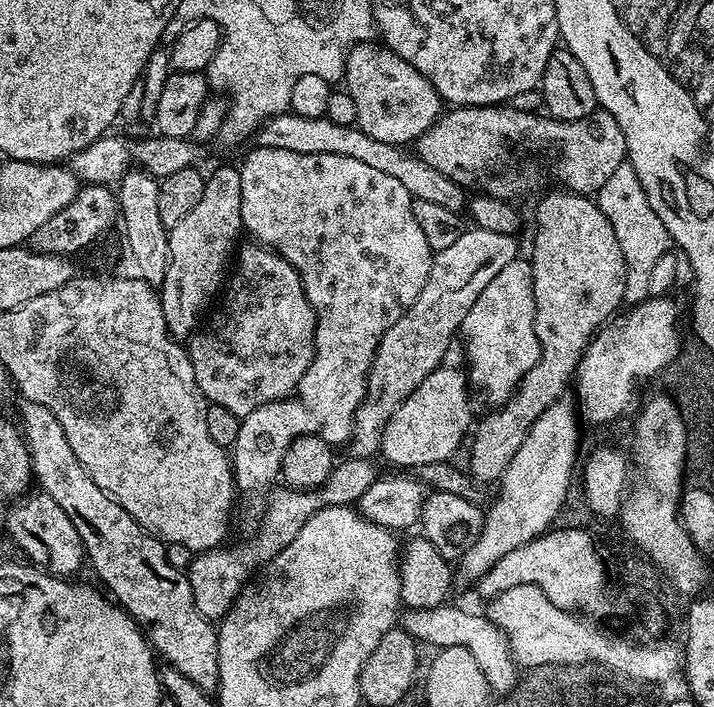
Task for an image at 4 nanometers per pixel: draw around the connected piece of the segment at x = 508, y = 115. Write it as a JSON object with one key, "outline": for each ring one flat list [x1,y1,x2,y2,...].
{"outline":[[456,106,451,110,445,111,436,123,431,124,421,135,420,139,415,141,415,155,434,170,438,170,446,178,450,178,455,184,459,184,465,190,471,190,476,187,477,193,485,196,493,196,496,200,506,200,509,202,516,201,518,196,537,195,536,187,540,190,548,190,553,186,559,186,561,189,569,192,579,192,581,196,591,197,598,194,602,190,602,186,606,186,606,182,614,175,614,170,618,170,618,166,625,164,628,158,626,150,626,134,622,134,622,126,618,126,618,121,614,119,614,114,603,110,591,112,584,120,555,120,553,116,541,114,536,117,532,112,523,112,520,108,512,108,516,106]]}

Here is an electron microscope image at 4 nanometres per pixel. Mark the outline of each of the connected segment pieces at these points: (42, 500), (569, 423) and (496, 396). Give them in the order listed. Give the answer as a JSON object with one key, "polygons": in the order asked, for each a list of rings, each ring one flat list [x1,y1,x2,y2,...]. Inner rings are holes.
{"polygons":[[[36,490,13,503,8,512,6,531,35,567,44,569,52,576,76,578,86,568,82,538,78,538,78,530,74,530,74,522,70,522,66,510,62,510,50,494]],[[556,400,538,416,518,448,518,454,510,458,510,466,506,466,498,481,500,493,492,505,487,505,484,525,474,546,458,561,459,579,461,576,466,583,475,585,502,554,518,550,553,527,552,522,561,512,570,490,580,444,578,412,567,400]],[[527,259,510,262,490,281,490,286,478,294,478,302,470,306,462,329,464,352,468,355,466,375,471,387,476,388,492,403,507,404,540,357,538,334,534,334,534,294,532,293,532,265]]]}

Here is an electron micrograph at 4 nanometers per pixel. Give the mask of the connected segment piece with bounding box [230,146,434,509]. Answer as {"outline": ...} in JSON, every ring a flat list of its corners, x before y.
{"outline":[[259,146,253,147,253,149,253,152,245,158,244,165,240,164,238,168,242,186,241,222,243,231,247,234,249,232,252,235,249,237,253,241,263,244,265,248,271,248,279,256,286,258,286,262,290,262,290,266,294,266,294,270,298,270,306,298,316,311,316,353,306,374,302,374,294,395,287,400,275,400,272,404,262,406,251,412,249,416,243,417,240,421,238,438,230,452,235,491,239,495,241,492,242,495,248,496,244,500,246,507,258,507,257,509,259,509,262,500,259,500,256,495,264,491,267,493,273,487,272,479,277,479,280,476,282,460,286,458,286,450,292,440,297,440,299,436,321,436,326,443,333,446,339,446,339,444,344,446,351,440,352,427,356,424,356,412,360,409,360,403,364,401,366,377,372,365,374,354,378,350,386,330,390,330,394,326,394,322,398,322,398,318,402,318,405,310,412,305,414,298,418,298,418,294,422,294,422,286,426,286,426,278,430,278,430,266,434,251,425,235,422,234,417,219,414,218,413,198,398,178,390,178,390,174,382,174,382,170,374,170,374,166,366,166,366,162,358,162,358,158,346,158,342,154,298,154,294,150,261,148]]}

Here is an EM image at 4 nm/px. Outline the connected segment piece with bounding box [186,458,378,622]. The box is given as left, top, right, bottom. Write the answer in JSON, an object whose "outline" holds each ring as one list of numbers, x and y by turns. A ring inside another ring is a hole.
{"outline":[[344,458,341,464,339,461,333,467,330,478,326,478,324,487,319,490,302,492,298,488,277,487,267,497,269,500,266,500,266,507,263,509,265,512,260,520,260,529,245,544,240,544,229,552,209,550,193,555,192,564,188,567,186,575,190,582,190,590,194,590,194,606,198,606,200,613,210,621,223,620,234,601,240,597,245,584,253,579,254,573,270,563,282,550,286,550,286,546,294,542,298,530,306,526,306,522,319,508,330,506,346,508,363,501,366,493,371,492,372,485,378,479,374,465,372,460]]}

